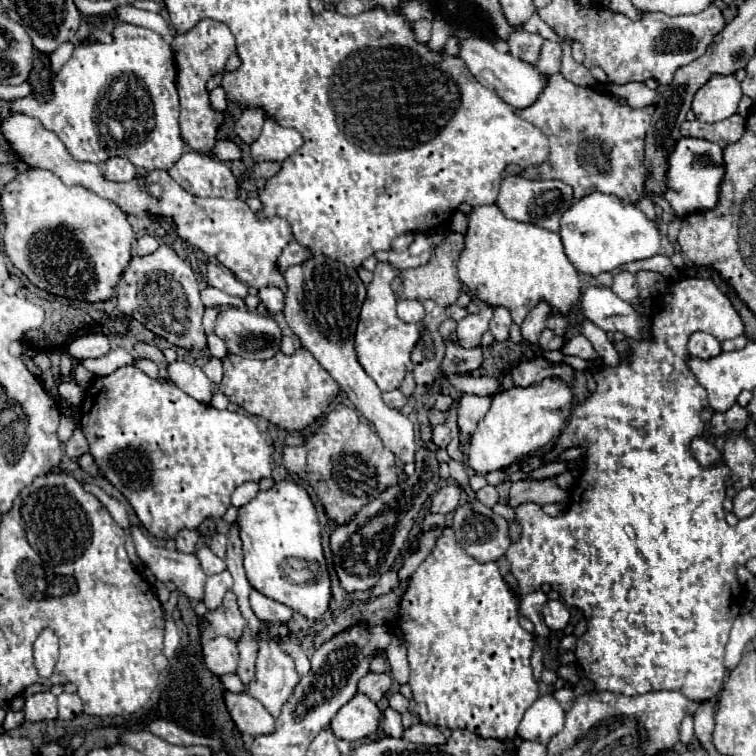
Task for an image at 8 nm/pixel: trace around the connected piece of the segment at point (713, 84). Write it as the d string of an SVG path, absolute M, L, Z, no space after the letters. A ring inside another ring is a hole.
M711 76L693 98L693 112L703 122L719 122L737 112L741 100L741 84L731 76Z

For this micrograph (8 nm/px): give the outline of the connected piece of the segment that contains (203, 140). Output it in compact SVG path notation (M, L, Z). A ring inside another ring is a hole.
M205 18L195 24L185 34L175 34L171 42L175 66L177 66L177 90L181 98L181 138L195 150L213 156L213 146L217 142L217 130L225 120L225 112L213 110L207 92L207 80L219 74L227 58L235 52L235 38L227 24Z

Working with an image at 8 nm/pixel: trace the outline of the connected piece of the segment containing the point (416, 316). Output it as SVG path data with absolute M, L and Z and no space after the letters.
M399 300L397 316L405 322L421 322L425 316L425 310L419 300Z

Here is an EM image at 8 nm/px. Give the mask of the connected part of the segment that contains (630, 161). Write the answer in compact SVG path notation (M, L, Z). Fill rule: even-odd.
M551 74L539 100L529 108L517 110L521 118L535 124L549 138L547 160L539 166L527 166L521 176L531 180L563 180L573 188L575 200L599 190L633 204L643 196L643 138L653 112L655 106L633 110L607 92L575 86L561 74Z

